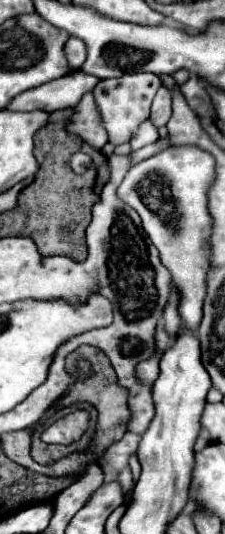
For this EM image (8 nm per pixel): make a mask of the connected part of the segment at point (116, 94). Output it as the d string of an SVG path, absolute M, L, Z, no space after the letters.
M130 72L130 74L124 74L120 78L100 80L96 84L92 94L96 100L96 108L100 112L102 124L108 132L110 144L114 144L114 146L128 144L136 136L138 126L150 118L150 106L152 106L152 100L154 100L160 86L162 86L160 78L152 72Z

